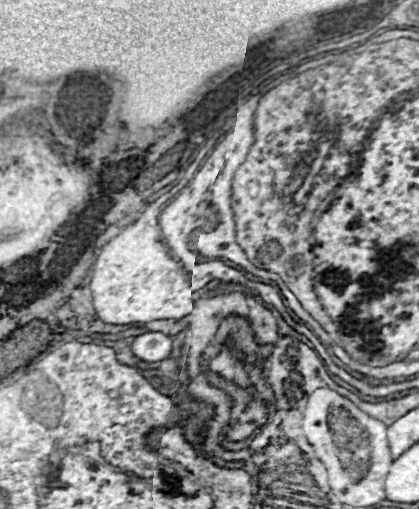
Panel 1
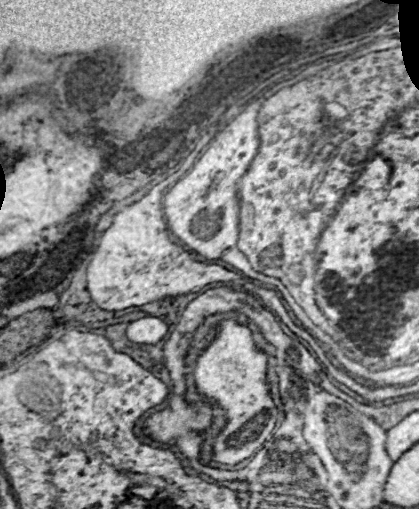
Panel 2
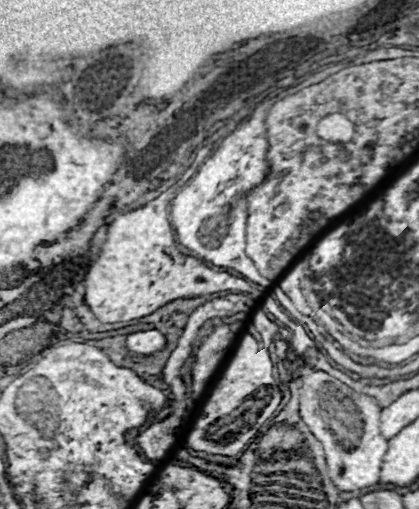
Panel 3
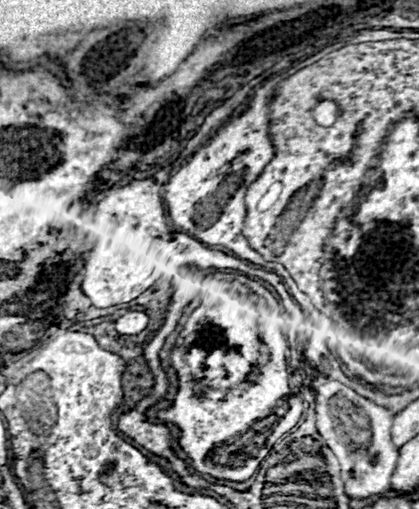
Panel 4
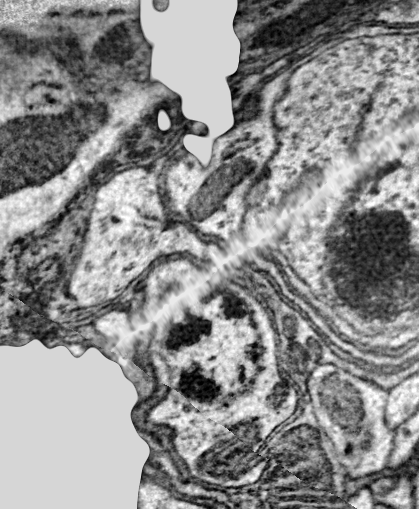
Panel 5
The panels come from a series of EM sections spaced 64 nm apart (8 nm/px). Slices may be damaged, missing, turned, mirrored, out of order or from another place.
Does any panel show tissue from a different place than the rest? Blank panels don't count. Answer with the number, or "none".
none

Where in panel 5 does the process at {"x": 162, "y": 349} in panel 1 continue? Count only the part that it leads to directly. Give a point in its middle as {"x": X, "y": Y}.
{"x": 115, "y": 322}

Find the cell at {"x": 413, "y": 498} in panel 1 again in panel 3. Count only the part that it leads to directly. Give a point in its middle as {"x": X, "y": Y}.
{"x": 404, "y": 463}

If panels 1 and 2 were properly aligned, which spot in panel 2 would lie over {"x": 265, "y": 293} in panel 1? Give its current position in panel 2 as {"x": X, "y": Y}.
{"x": 263, "y": 304}

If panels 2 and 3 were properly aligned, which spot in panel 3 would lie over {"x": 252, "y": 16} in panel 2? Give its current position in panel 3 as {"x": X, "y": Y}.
{"x": 253, "y": 26}

